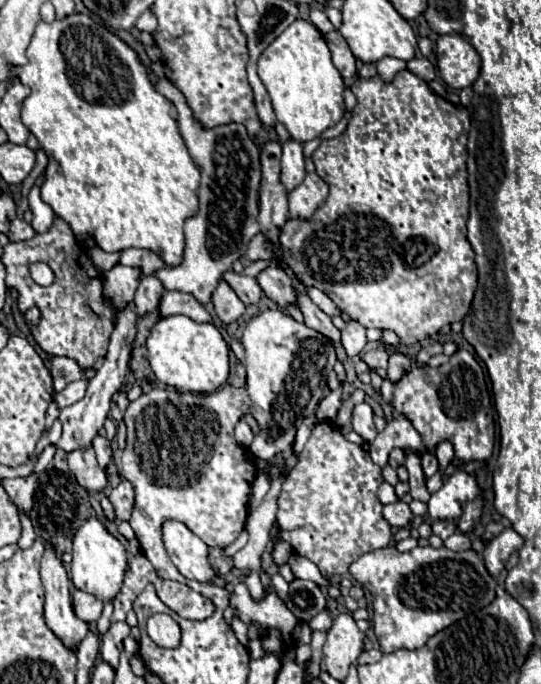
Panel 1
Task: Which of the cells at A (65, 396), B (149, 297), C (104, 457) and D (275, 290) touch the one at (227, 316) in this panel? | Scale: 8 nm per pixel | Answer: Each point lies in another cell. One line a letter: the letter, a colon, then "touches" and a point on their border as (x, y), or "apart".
A: apart
B: apart
C: apart
D: apart

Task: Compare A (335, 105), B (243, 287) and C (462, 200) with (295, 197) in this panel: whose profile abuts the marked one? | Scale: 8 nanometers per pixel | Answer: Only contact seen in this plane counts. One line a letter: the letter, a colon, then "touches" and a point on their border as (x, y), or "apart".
A: apart
B: apart
C: touches (322, 205)

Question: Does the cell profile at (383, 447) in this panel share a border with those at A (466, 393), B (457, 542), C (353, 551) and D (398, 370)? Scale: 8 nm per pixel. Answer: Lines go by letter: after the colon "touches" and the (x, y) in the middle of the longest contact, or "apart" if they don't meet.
A: touches (416, 430)
B: apart
C: touches (373, 462)
D: apart

